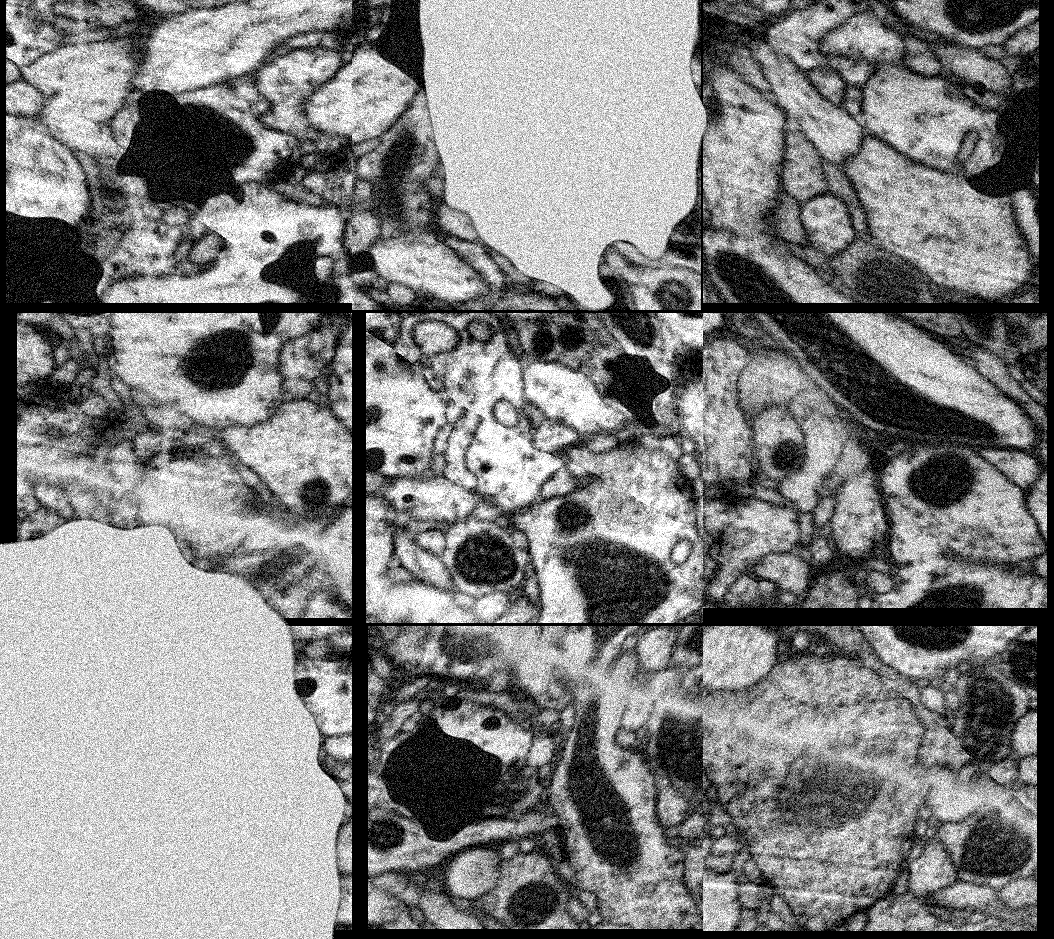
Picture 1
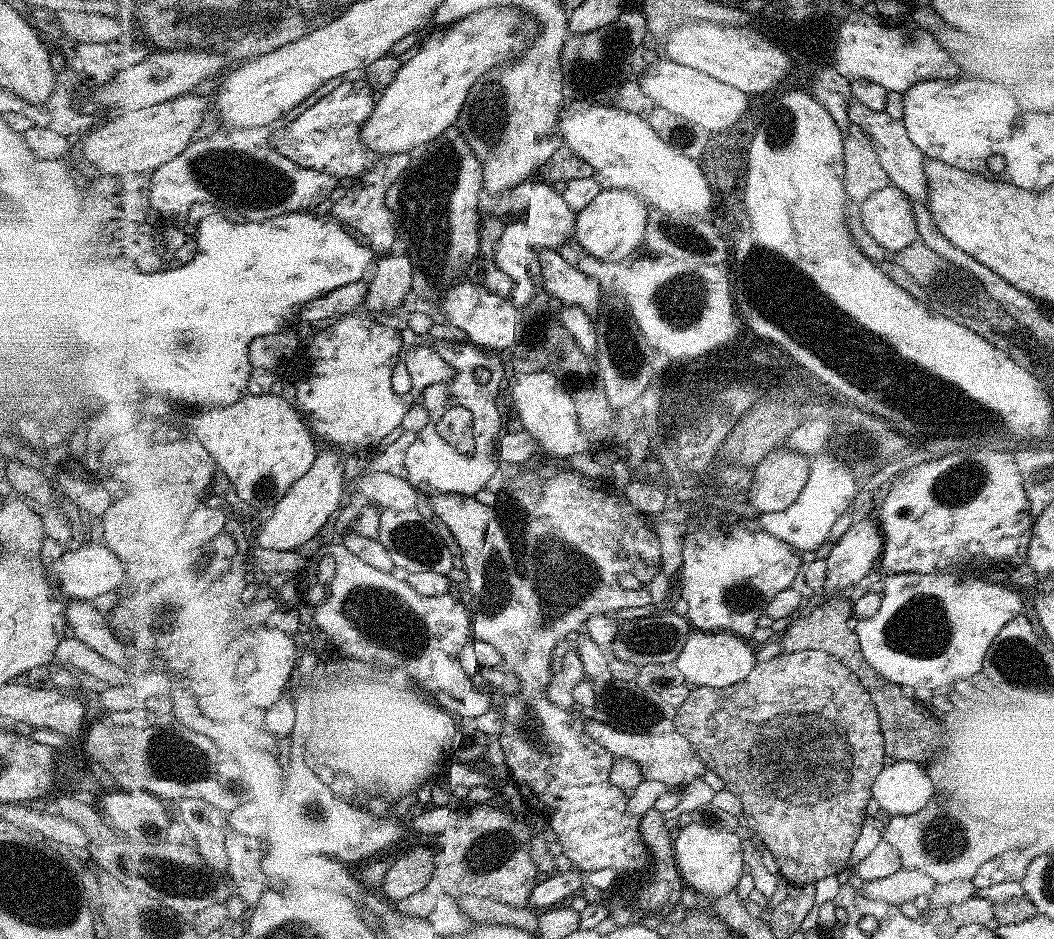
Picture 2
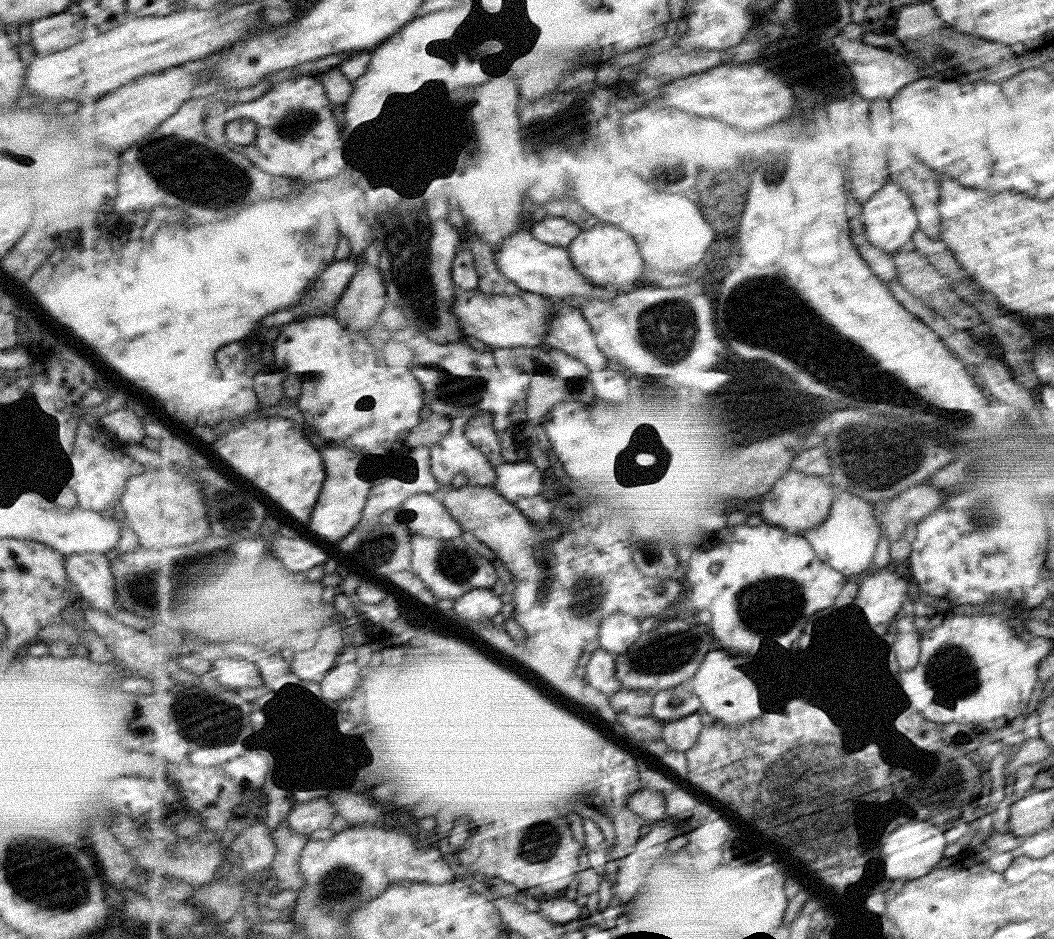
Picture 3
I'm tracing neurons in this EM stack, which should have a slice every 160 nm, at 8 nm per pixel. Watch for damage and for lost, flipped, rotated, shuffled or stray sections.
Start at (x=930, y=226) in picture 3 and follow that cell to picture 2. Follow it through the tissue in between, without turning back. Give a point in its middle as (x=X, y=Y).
(x=901, y=157)

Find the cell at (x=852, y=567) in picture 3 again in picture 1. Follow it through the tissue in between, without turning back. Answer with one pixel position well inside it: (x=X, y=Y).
(x=824, y=446)

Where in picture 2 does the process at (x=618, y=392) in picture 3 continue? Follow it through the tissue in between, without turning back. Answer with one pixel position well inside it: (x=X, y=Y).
(x=576, y=321)

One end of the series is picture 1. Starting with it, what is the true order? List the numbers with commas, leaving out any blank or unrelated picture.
1, 2, 3

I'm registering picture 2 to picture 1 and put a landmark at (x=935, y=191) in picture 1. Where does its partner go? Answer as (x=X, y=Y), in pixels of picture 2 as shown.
(x=987, y=191)

